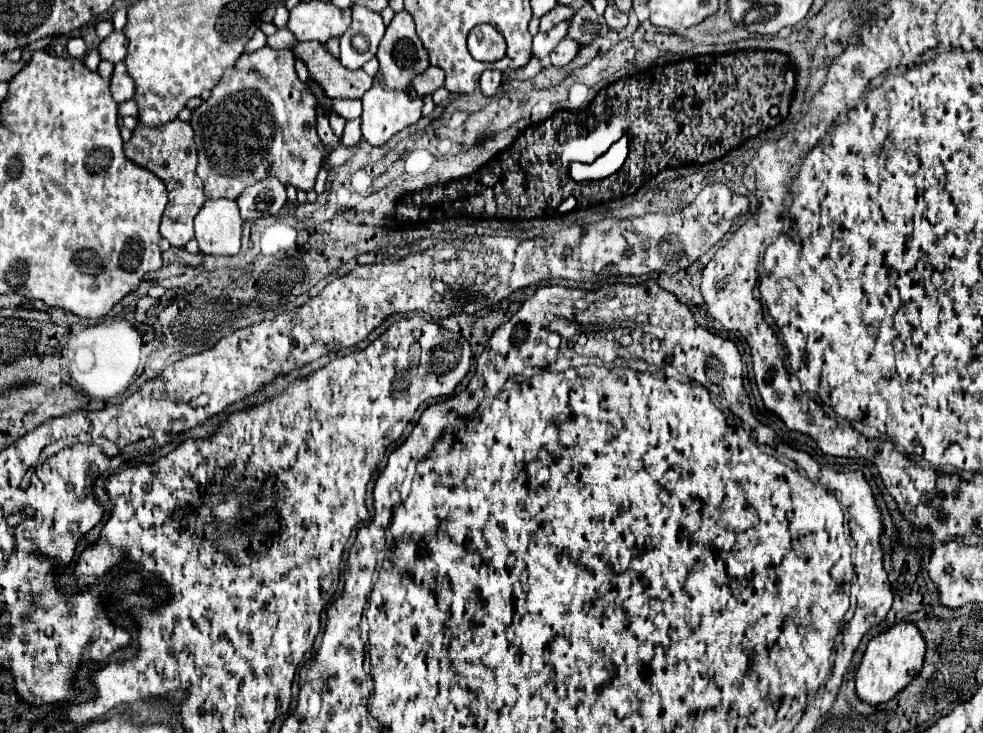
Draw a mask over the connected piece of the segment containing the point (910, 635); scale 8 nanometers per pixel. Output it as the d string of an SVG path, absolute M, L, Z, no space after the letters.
M899 622L887 632L881 632L867 644L863 660L857 668L857 696L869 704L891 700L913 680L919 668L923 668L925 652L925 638L913 622Z

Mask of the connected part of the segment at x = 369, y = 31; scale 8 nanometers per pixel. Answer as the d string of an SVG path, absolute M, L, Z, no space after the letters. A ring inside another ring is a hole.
M353 6L353 24L341 40L341 64L347 70L357 70L375 58L383 40L383 32L385 24L381 14ZM353 38L357 40L353 42Z

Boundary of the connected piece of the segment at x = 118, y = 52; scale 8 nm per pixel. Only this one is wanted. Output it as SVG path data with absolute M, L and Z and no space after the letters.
M111 32L105 40L101 40L99 44L99 54L101 60L109 60L111 64L117 64L123 60L127 52L127 40L123 36L123 32Z

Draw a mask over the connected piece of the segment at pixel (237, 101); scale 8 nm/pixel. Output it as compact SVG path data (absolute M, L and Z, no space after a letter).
M265 46L253 54L243 54L235 68L227 70L223 80L213 88L211 98L193 112L191 126L195 130L195 144L199 152L197 174L205 184L207 198L237 200L247 186L267 176L275 176L283 186L293 186L303 192L315 188L315 180L325 158L323 144L317 136L317 100L299 80L291 50Z

